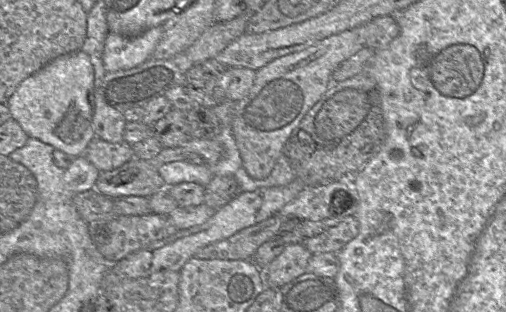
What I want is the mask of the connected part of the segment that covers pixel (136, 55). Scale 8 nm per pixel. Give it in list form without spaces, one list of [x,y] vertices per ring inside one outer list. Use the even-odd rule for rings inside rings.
[[[163,25],[128,37],[109,32],[106,36],[103,63],[107,72],[136,67],[152,57],[163,35]]]

